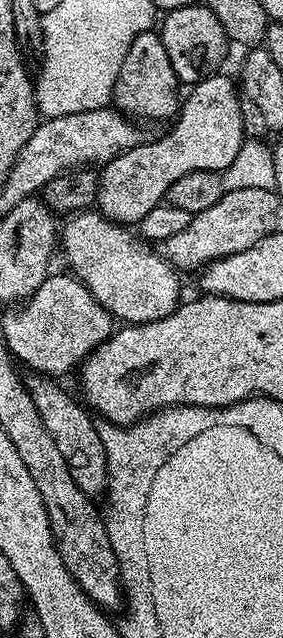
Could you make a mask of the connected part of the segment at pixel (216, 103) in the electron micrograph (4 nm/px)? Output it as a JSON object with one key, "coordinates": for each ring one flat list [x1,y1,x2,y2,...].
{"coordinates":[[222,74,209,75,207,79,202,79,189,88,190,96,187,99,185,96,181,100,180,110,172,123,174,128,167,135,152,143,143,141,101,168,98,176,96,207,105,219,111,219,112,222,119,225,136,225,151,209,165,200,168,189,172,189,173,183,180,181,184,173,193,171,221,173,230,168,232,161,236,161,236,153,240,153,244,142,244,134,242,135,243,100,240,98,240,91,235,80,233,83,228,76]]}

